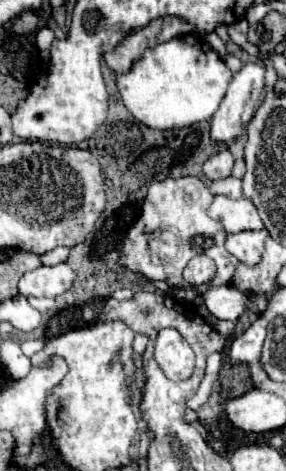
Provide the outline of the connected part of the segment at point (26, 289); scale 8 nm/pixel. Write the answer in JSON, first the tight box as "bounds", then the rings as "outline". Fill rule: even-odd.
{"bounds":[18,262,76,298],"outline":[[[66,262],[58,264],[58,266],[40,266],[36,270],[26,272],[20,278],[18,292],[22,296],[50,296],[50,298],[56,298],[72,286],[74,278],[76,278],[76,274]]]}

